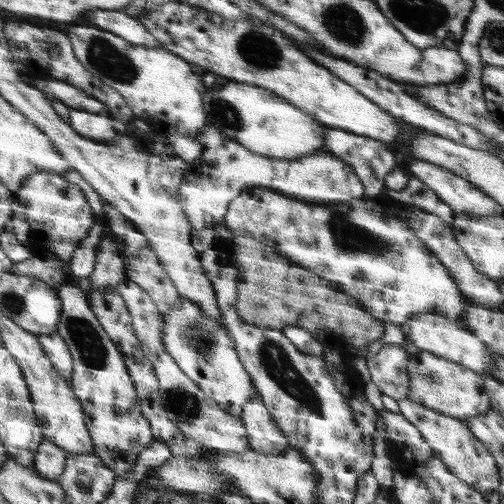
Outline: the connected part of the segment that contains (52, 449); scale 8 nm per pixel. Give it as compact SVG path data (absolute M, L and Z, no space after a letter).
M44 440L35 454L34 468L38 474L48 480L58 482L66 468L68 452L56 443Z

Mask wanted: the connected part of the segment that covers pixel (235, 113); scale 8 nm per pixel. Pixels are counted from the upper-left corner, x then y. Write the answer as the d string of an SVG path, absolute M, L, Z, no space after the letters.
M230 82L203 94L207 122L246 149L272 158L297 159L318 151L326 124L282 97L255 84Z

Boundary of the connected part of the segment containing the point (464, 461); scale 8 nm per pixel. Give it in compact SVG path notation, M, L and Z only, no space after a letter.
M408 398L400 399L398 406L399 413L407 418L408 422L414 423L418 427L420 434L430 446L434 447L439 458L451 469L452 474L457 475L485 495L498 490L500 484L498 463L491 451L471 433L465 419L454 418L451 415L432 410L431 407L422 406Z

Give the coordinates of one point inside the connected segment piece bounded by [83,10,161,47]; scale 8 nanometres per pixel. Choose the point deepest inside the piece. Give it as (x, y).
(118, 22)

